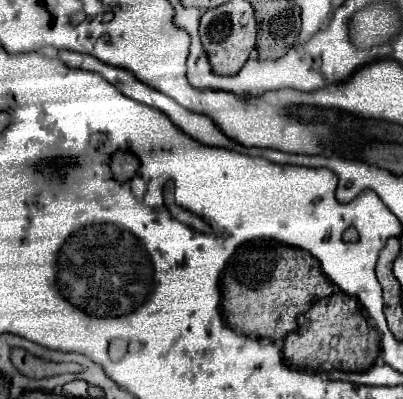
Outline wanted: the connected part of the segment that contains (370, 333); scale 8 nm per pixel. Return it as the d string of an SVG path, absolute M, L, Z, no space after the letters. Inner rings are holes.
M336 292L328 298L318 300L306 314L308 320L306 332L290 332L284 340L284 360L288 366L298 370L312 370L312 372L362 372L374 364L380 354L378 348L378 334L372 326L368 326L366 318L360 314L358 300L354 296Z

